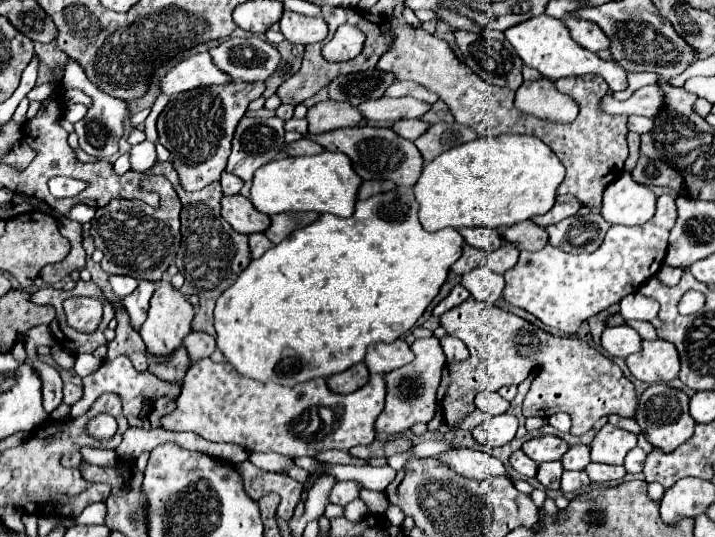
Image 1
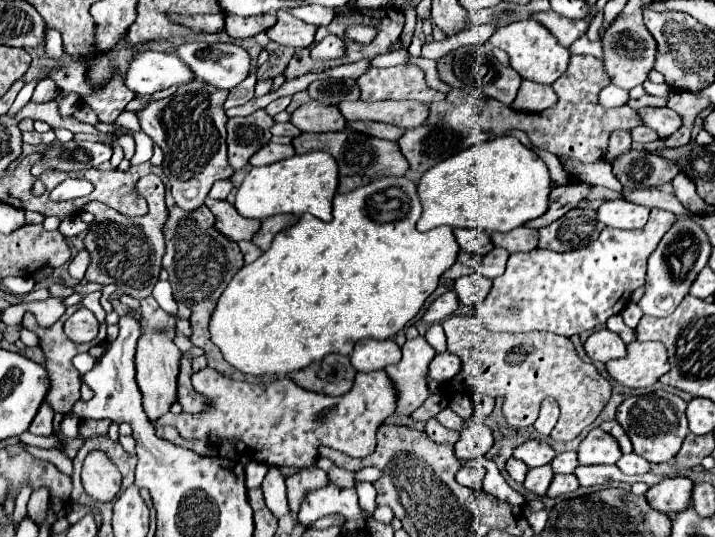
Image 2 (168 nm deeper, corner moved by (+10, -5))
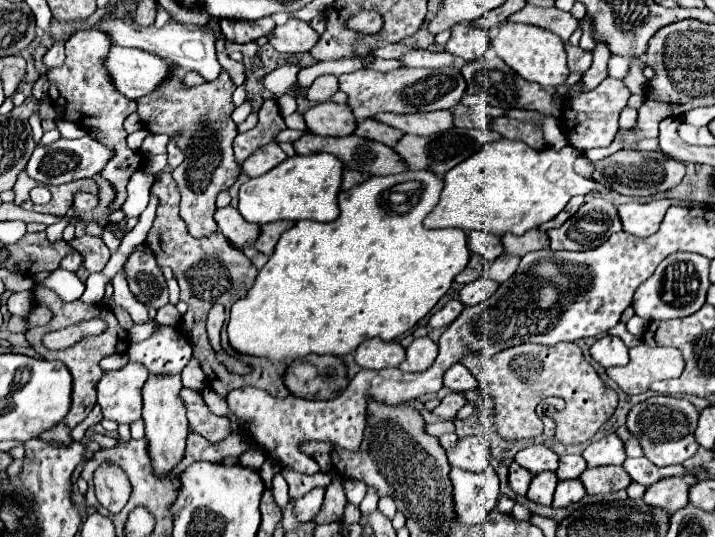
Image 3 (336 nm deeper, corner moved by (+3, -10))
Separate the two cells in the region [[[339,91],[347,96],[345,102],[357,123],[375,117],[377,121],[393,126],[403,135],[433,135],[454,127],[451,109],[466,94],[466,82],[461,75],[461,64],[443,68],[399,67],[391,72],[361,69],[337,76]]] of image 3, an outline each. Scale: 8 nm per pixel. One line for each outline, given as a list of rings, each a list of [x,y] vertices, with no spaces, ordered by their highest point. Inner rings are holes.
[[[461,64],[443,68],[399,67],[391,72],[361,69],[337,76],[339,91],[347,96],[345,102],[357,123],[379,113],[415,114],[453,109],[466,94],[466,82],[461,75]]]
[[[446,109],[415,114],[379,113],[374,117],[377,121],[400,130],[403,135],[427,136],[453,128],[454,120],[451,113],[451,109]]]

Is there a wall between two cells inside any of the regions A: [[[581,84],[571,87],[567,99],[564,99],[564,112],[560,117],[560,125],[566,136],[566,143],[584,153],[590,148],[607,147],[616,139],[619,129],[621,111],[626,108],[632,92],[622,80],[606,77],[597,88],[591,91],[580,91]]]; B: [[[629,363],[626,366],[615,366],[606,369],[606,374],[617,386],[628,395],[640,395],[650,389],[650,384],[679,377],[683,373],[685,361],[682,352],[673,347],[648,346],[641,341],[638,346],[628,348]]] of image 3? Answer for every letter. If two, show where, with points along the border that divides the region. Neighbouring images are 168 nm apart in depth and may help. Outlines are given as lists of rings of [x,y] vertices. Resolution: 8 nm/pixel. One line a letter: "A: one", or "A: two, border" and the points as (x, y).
A: one
B: one

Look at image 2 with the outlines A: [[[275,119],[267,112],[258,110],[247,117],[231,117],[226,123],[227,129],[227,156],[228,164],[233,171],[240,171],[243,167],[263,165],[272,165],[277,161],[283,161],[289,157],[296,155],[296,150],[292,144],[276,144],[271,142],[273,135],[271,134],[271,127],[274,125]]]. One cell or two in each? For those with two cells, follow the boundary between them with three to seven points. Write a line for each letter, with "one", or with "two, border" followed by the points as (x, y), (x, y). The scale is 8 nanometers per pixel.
A: two, border (270, 142), (262, 146), (249, 159), (249, 164)

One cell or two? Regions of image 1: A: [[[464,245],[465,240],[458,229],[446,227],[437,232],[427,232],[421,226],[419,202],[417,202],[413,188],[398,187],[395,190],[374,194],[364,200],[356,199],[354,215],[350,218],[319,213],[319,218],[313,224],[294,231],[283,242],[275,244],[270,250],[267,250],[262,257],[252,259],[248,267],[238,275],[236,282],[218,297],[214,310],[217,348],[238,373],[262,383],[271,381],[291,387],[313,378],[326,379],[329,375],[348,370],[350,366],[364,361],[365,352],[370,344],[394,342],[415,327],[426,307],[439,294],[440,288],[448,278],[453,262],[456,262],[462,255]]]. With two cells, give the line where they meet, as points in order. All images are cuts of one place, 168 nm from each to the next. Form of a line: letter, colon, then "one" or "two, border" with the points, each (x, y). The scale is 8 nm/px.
A: one

